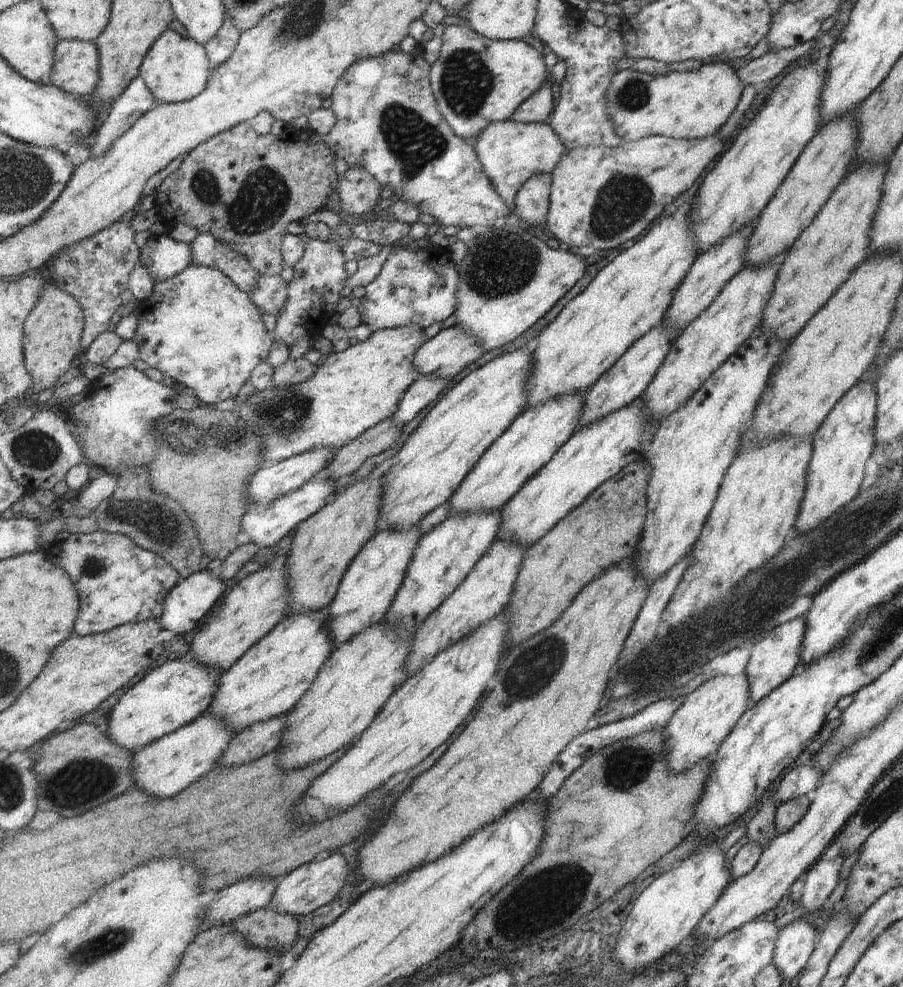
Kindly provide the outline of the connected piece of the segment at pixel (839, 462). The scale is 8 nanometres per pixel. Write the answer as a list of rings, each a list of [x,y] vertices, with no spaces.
[[[869,382],[853,385],[839,399],[825,420],[812,434],[811,458],[805,470],[805,492],[799,504],[799,512],[793,522],[795,532],[807,532],[821,524],[838,509],[849,504],[859,490],[864,475],[870,471],[873,444],[873,416],[875,416],[874,387]]]

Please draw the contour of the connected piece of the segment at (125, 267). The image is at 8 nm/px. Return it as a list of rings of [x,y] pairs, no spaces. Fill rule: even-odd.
[[[133,217],[121,219],[109,228],[99,232],[71,248],[62,250],[51,261],[48,271],[52,281],[75,296],[83,308],[85,328],[81,346],[83,353],[94,340],[109,330],[122,308],[123,292],[129,289],[129,279],[137,263],[141,261],[141,251],[135,242],[135,230],[131,228]]]

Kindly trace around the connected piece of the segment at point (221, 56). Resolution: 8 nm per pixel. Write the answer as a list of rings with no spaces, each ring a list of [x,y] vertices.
[[[228,16],[217,36],[209,40],[209,44],[205,46],[213,69],[219,68],[233,56],[239,45],[240,35],[239,28],[233,24],[233,18]]]

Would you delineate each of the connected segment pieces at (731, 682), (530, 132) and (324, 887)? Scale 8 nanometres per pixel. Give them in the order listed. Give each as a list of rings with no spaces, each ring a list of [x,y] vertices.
[[[715,675],[706,680],[692,693],[686,695],[681,708],[663,729],[667,764],[673,772],[691,770],[699,760],[711,758],[724,742],[725,736],[739,722],[739,718],[750,707],[748,680],[739,676]]]
[[[511,119],[489,124],[474,147],[489,180],[497,188],[497,194],[512,212],[515,211],[517,194],[525,184],[537,174],[553,174],[568,151],[551,124],[513,122]]]
[[[339,852],[332,853],[326,859],[300,865],[297,870],[278,878],[277,890],[275,890],[273,900],[268,907],[275,912],[292,914],[296,917],[311,914],[313,910],[317,910],[317,908],[321,908],[321,906],[329,904],[331,900],[338,898],[343,886],[347,884],[347,878],[349,878],[347,858],[343,858]]]

